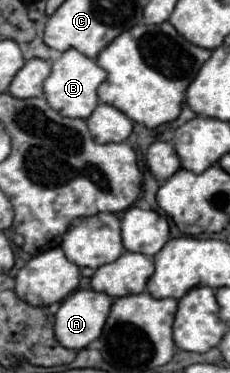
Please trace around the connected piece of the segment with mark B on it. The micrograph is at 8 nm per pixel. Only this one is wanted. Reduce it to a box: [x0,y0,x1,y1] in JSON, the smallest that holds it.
[43,49,107,119]

